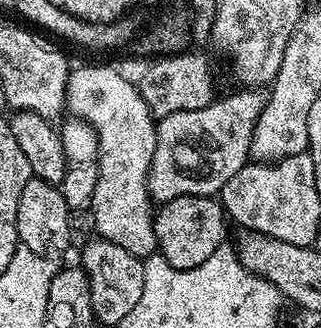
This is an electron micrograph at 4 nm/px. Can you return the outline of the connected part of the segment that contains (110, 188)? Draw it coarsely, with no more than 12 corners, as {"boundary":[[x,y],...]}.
{"boundary":[[74,67],[65,107],[101,143],[96,235],[158,251],[157,126],[121,72]]}

